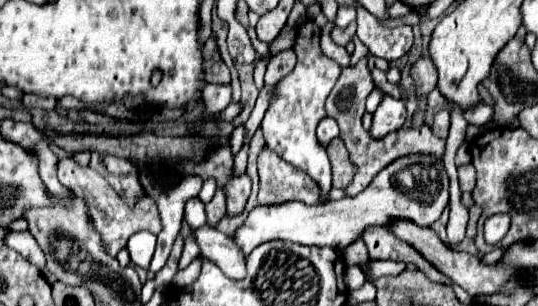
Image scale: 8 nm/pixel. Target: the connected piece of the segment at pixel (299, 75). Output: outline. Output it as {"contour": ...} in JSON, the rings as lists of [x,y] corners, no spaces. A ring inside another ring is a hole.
{"contour":[[[312,20],[302,22],[298,28],[300,28],[300,32],[298,32],[296,44],[294,44],[294,52],[298,56],[296,68],[284,80],[278,82],[278,94],[270,102],[260,128],[264,132],[266,146],[270,150],[274,150],[286,162],[294,164],[296,168],[300,168],[308,176],[312,176],[322,188],[322,198],[326,198],[330,192],[330,180],[332,180],[330,160],[328,160],[326,148],[322,148],[322,144],[318,144],[316,126],[326,116],[324,102],[326,102],[330,90],[334,88],[342,68],[332,58],[322,54],[320,28]]]}

